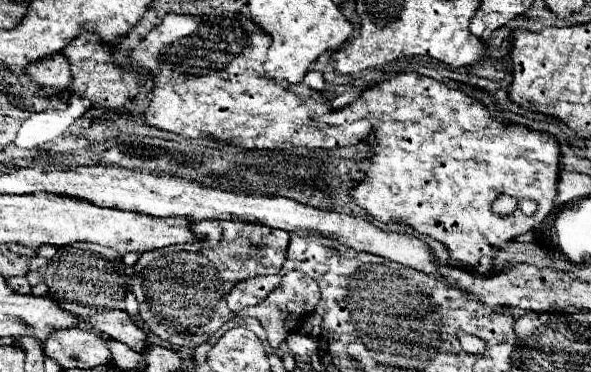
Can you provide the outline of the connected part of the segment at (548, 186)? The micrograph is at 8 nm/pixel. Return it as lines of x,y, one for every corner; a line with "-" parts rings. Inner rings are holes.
399,73
389,81
363,91
353,103
325,113
321,121
327,125
345,125
345,121
359,119
359,111
363,111
361,117
371,121
371,137
375,143
371,145
369,155
371,167
365,171
363,181
349,191
349,195
375,221
397,221
409,225
417,233
441,241
451,259
471,267
477,273
487,273
501,243
511,241
533,227
539,229
545,217
553,211
559,173
559,143
551,135
529,131
523,125
505,125
495,121
477,99
415,73
-
499,193
515,199
533,199
537,203
535,215
527,216
520,209
506,216
495,214
492,204

